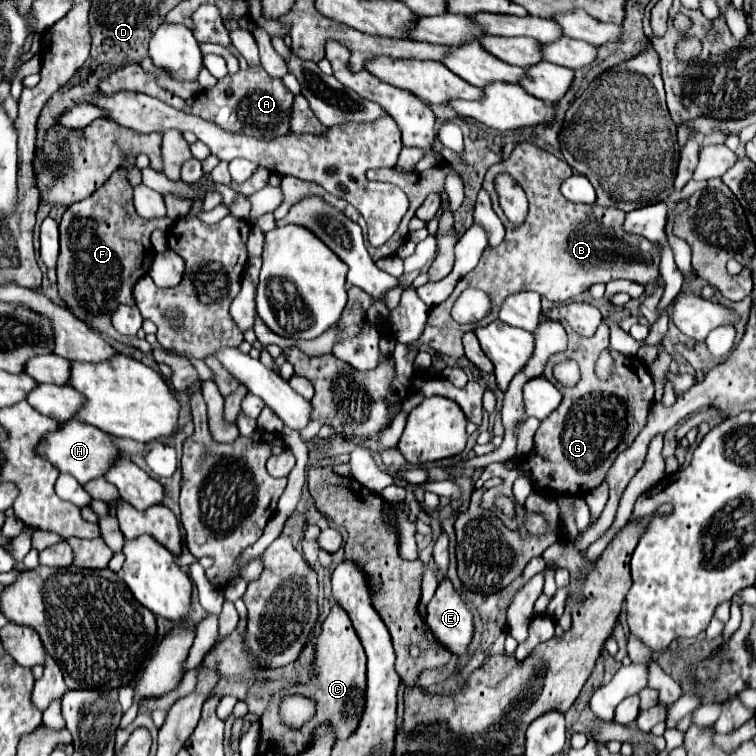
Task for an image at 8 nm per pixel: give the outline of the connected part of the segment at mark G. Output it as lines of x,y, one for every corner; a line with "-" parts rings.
565,321
563,327
569,337
569,347
567,351
557,355
577,359
577,363
581,365
581,381
573,389
561,387
561,405
553,413
549,413
547,419
541,421
535,433
533,451
521,457
519,465
515,461
515,467
511,469
507,469
503,463
491,463
485,467
477,483
485,483
489,477
501,477
503,489
497,489
497,493
505,493
511,497
513,481
517,477
527,477
531,481
535,473
539,473
539,477
543,477
543,473
555,473
555,497
581,497
583,493
589,493
599,483
603,483
603,477
613,459
629,447
629,443
639,435
645,425
653,401
653,379
647,373
647,367
635,357
627,357
625,365
625,355
611,349
609,353
613,357
613,373
611,379
603,383
595,375
595,363
601,351
609,349
609,327
601,323
593,337
581,337
571,327
567,327

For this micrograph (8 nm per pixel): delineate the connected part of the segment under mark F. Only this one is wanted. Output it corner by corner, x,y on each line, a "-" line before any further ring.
125,169
115,171
91,197
67,207
59,225
61,253
57,263
59,297
67,303
67,309
93,331
149,355
153,351
151,345
137,337
119,335
111,325
111,315
119,305
135,305
133,287
147,275
155,255
149,235
153,229
169,227
171,223
169,217
163,217
161,221
143,221
135,213
133,187
127,181

